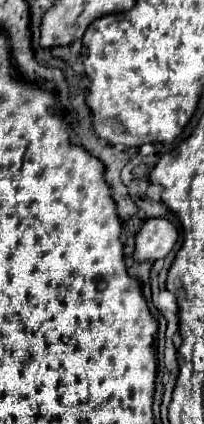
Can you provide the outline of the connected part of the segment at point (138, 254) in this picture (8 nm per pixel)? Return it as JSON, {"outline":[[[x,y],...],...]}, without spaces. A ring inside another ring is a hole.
{"outline":[[[151,218],[147,220],[135,236],[135,262],[155,262],[165,258],[175,242],[177,242],[177,228],[167,218]]]}

